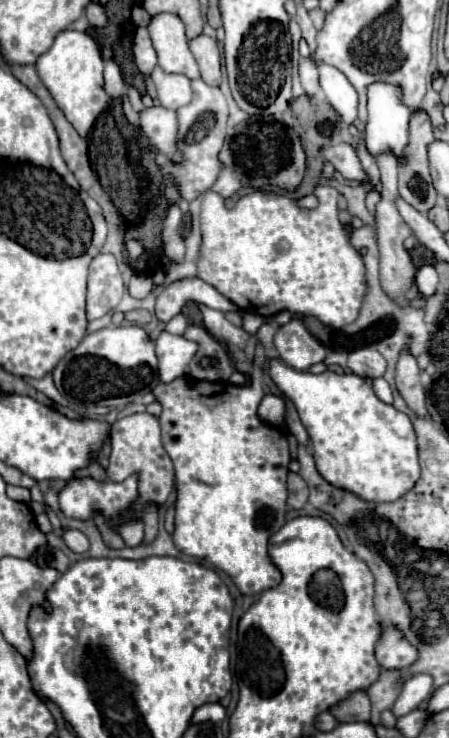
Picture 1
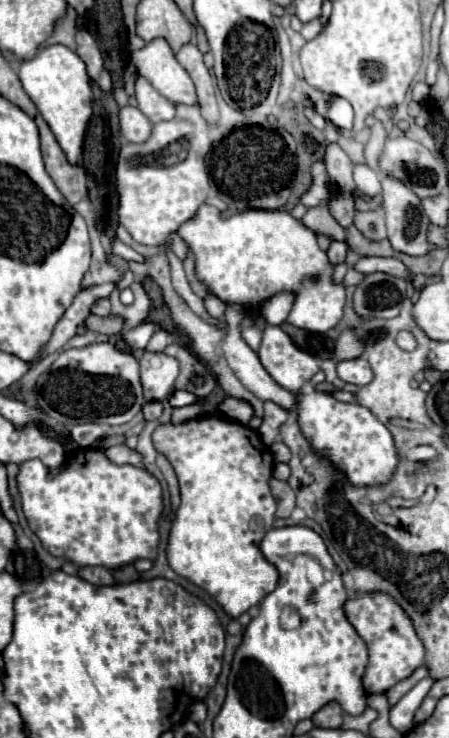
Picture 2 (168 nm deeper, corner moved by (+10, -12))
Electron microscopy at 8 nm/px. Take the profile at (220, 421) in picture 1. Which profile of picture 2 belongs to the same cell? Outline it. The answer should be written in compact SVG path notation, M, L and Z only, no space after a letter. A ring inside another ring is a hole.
M216 414L198 416L182 424L168 422L154 432L152 440L156 450L162 452L174 466L182 494L166 548L168 564L178 576L208 592L230 618L238 618L268 596L278 584L278 570L260 552L260 540L272 528L276 512L276 502L268 486L274 468L272 452L260 440L256 430Z

